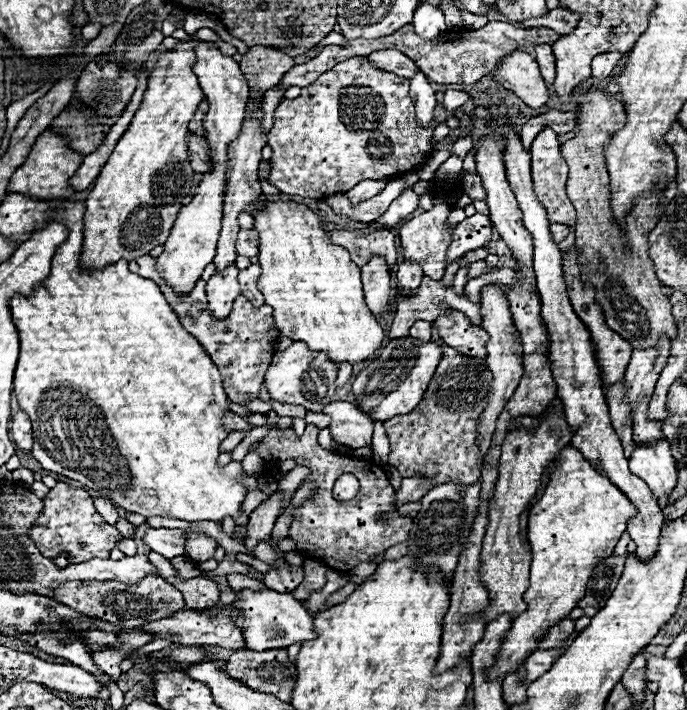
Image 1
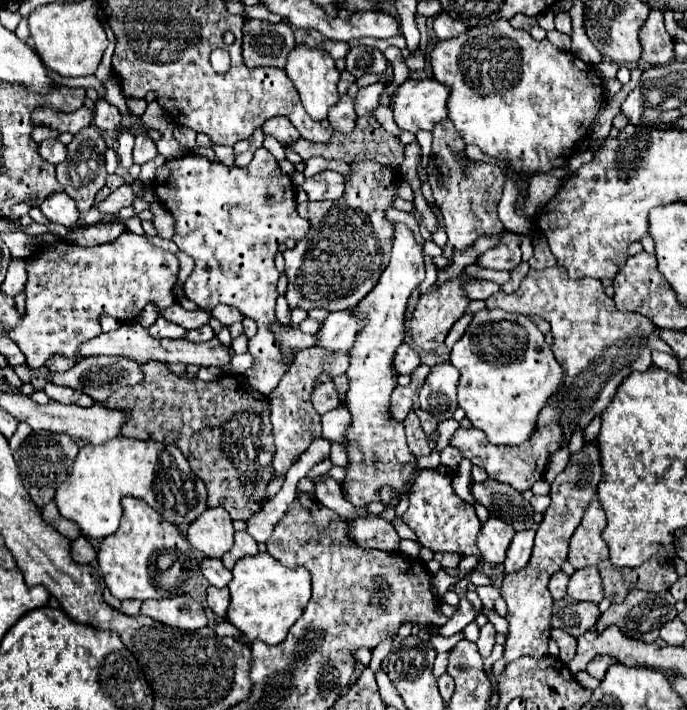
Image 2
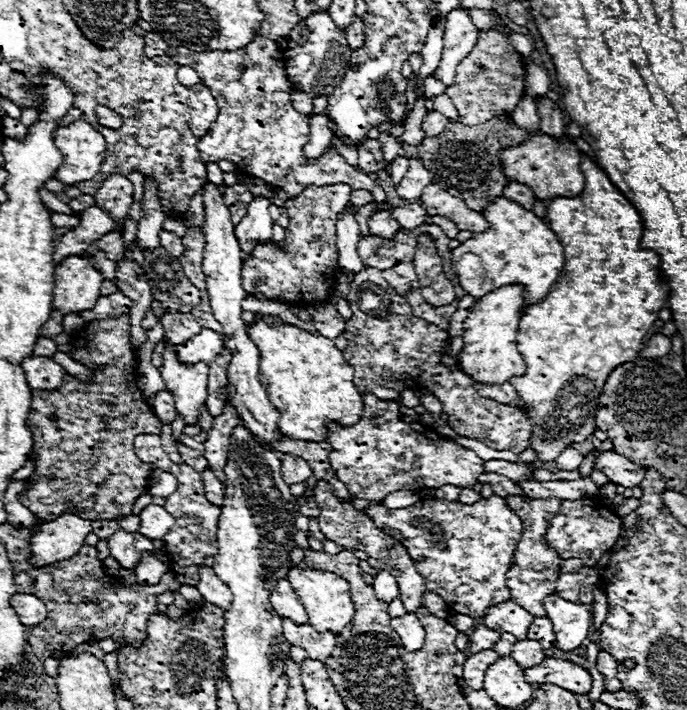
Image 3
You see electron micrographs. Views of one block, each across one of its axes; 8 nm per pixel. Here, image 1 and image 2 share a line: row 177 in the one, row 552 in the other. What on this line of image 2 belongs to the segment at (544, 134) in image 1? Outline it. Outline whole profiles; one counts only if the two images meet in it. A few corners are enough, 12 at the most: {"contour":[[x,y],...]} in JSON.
{"contour":[[584,442],[552,482],[526,568],[504,576],[504,658],[548,656],[548,580],[602,480]]}

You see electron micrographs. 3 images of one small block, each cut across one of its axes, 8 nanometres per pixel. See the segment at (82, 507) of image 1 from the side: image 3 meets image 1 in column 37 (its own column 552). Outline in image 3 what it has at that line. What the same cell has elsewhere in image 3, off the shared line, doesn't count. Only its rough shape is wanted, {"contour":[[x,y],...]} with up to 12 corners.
{"contour":[[594,498],[564,500],[546,542],[596,566],[622,520]]}

